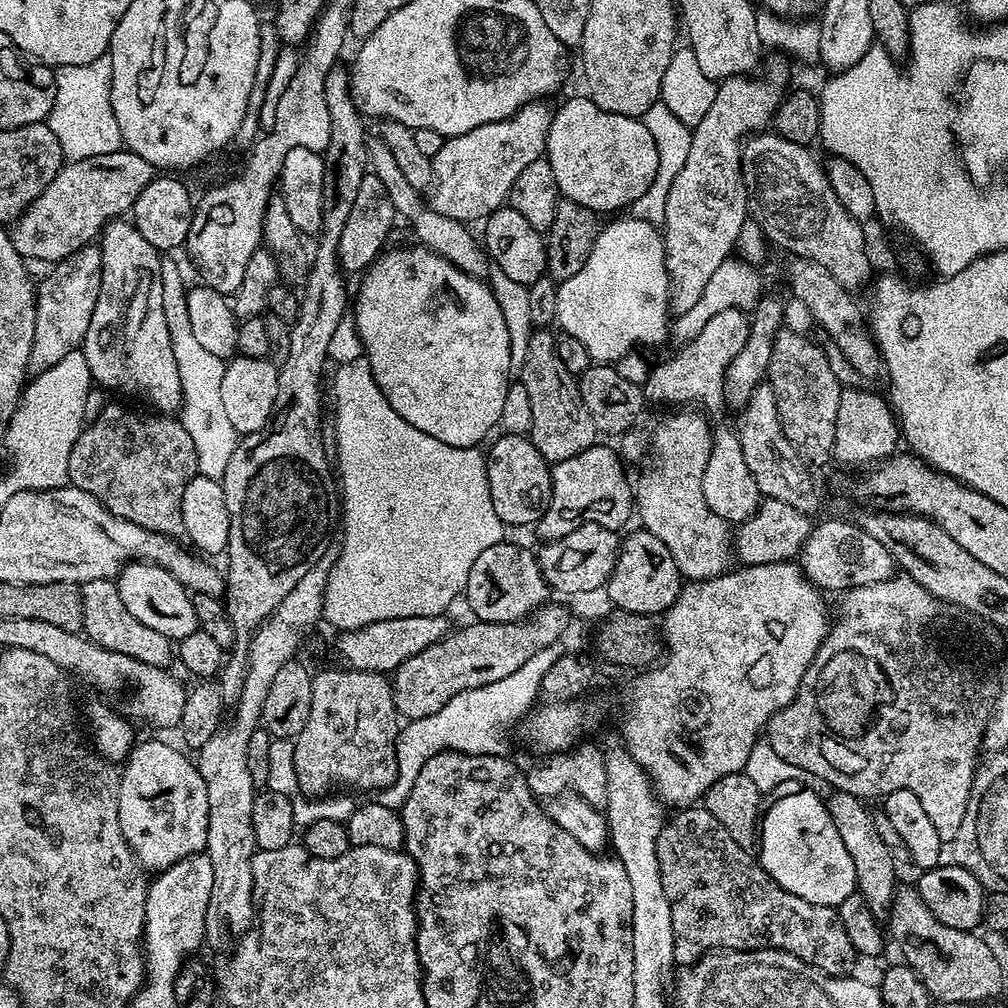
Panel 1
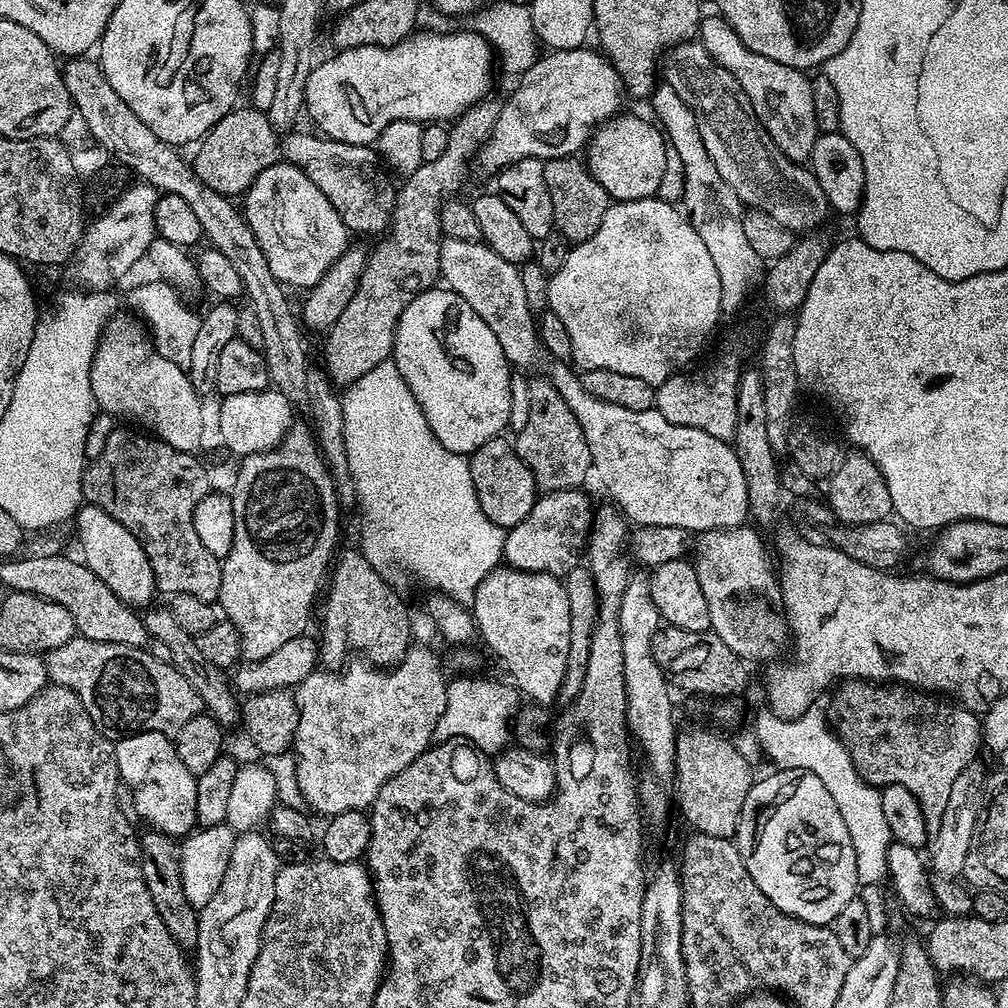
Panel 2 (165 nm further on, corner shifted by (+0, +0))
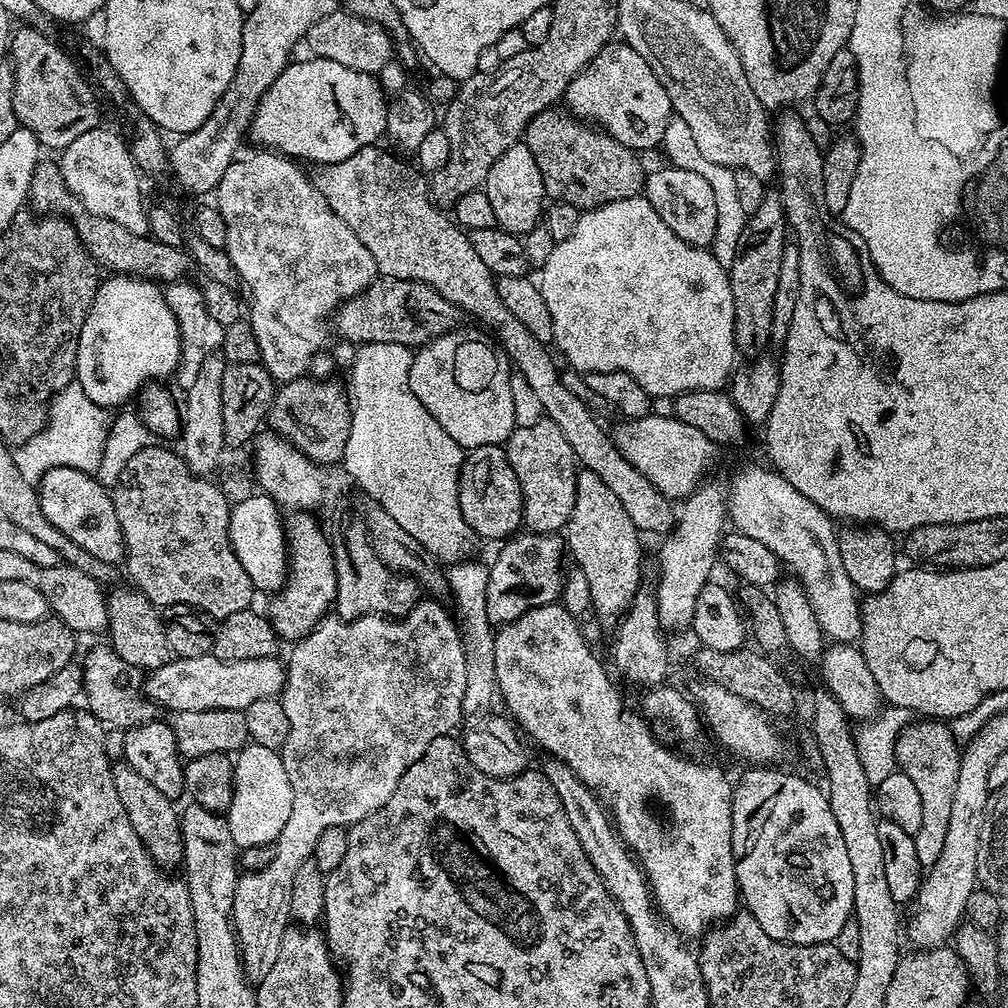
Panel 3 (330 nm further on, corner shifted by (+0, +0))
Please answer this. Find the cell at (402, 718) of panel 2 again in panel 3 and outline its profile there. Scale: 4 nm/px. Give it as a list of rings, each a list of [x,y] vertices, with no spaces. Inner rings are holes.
[[[428,598],[421,599],[407,615],[397,618],[377,614],[348,621],[328,614],[310,634],[291,647],[282,693],[286,718],[290,718],[290,734],[286,734],[282,755],[288,765],[290,790],[294,790],[294,806],[290,806],[290,822],[282,826],[278,841],[281,852],[277,851],[262,870],[241,875],[234,890],[232,925],[236,927],[240,960],[249,981],[259,982],[274,967],[282,934],[290,927],[288,907],[294,870],[304,860],[312,859],[318,834],[330,826],[348,828],[386,806],[402,774],[422,758],[426,746],[434,738],[449,735],[452,727],[461,723],[470,671],[464,647],[455,619],[452,620],[440,603]]]

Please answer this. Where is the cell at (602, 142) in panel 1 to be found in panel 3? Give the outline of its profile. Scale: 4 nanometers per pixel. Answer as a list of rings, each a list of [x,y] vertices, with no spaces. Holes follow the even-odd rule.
[[[673,166],[660,172],[649,171],[645,177],[645,199],[654,206],[676,237],[698,248],[709,247],[717,232],[717,214],[714,193],[706,179],[699,174]]]

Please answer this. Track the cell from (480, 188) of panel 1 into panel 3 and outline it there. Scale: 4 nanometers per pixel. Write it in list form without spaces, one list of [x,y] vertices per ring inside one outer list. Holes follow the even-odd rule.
[[[613,42],[608,47],[603,48],[592,59],[585,68],[570,82],[563,98],[567,111],[575,116],[577,120],[583,120],[610,135],[622,146],[632,148],[637,154],[644,154],[647,148],[659,149],[663,142],[663,135],[666,134],[666,126],[674,117],[670,94],[658,82],[654,70],[646,66],[646,58],[638,54],[629,44],[623,42]]]

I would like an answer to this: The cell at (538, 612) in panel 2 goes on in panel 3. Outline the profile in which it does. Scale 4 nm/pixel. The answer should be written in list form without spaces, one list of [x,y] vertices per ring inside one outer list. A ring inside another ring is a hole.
[[[557,602],[547,604],[546,606],[538,606],[534,610],[522,614],[512,624],[499,625],[497,632],[500,633],[497,634],[496,641],[492,644],[492,665],[490,665],[490,668],[495,673],[495,687],[498,689],[498,696],[504,699],[504,704],[508,707],[508,710],[506,710],[507,715],[515,721],[519,731],[529,741],[532,739],[541,748],[541,753],[561,759],[566,766],[570,766],[570,770],[577,775],[579,780],[591,792],[596,794],[600,803],[610,813],[611,823],[614,825],[616,836],[623,841],[624,847],[634,854],[635,859],[643,869],[643,873],[647,877],[648,886],[651,889],[651,895],[654,897],[655,907],[662,913],[663,919],[680,936],[684,938],[689,938],[689,936],[700,938],[713,926],[719,925],[721,922],[735,916],[738,911],[738,889],[736,887],[737,857],[735,855],[732,856],[732,844],[734,848],[734,828],[732,832],[732,823],[734,823],[732,815],[733,781],[728,781],[727,774],[716,764],[695,764],[694,761],[687,760],[684,756],[679,756],[676,753],[679,751],[673,750],[669,745],[656,739],[655,734],[652,733],[649,721],[641,718],[637,713],[636,717],[634,713],[627,712],[624,709],[624,700],[620,697],[619,690],[612,685],[612,680],[608,677],[607,670],[600,665],[599,658],[592,653],[595,652],[593,645],[588,644],[586,638],[582,638],[582,634],[578,630],[578,622],[574,622],[574,618],[570,618],[570,614],[564,609],[563,604]]]

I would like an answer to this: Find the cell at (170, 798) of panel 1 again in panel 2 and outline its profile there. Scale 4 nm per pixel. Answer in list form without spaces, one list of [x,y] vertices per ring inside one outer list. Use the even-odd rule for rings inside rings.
[[[139,732],[115,741],[116,765],[125,789],[132,791],[136,812],[149,829],[173,838],[183,838],[197,827],[198,790],[196,778],[178,758],[175,743],[161,732]]]

